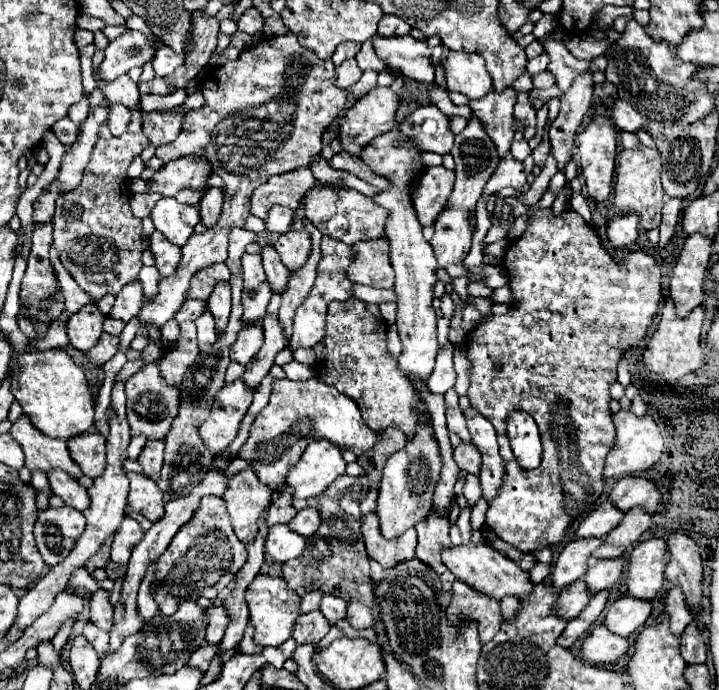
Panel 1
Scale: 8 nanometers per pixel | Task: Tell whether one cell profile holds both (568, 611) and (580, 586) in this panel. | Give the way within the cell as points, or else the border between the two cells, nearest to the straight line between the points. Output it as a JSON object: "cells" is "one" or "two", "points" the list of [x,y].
{"cells":"one","points":[[576,600]]}

